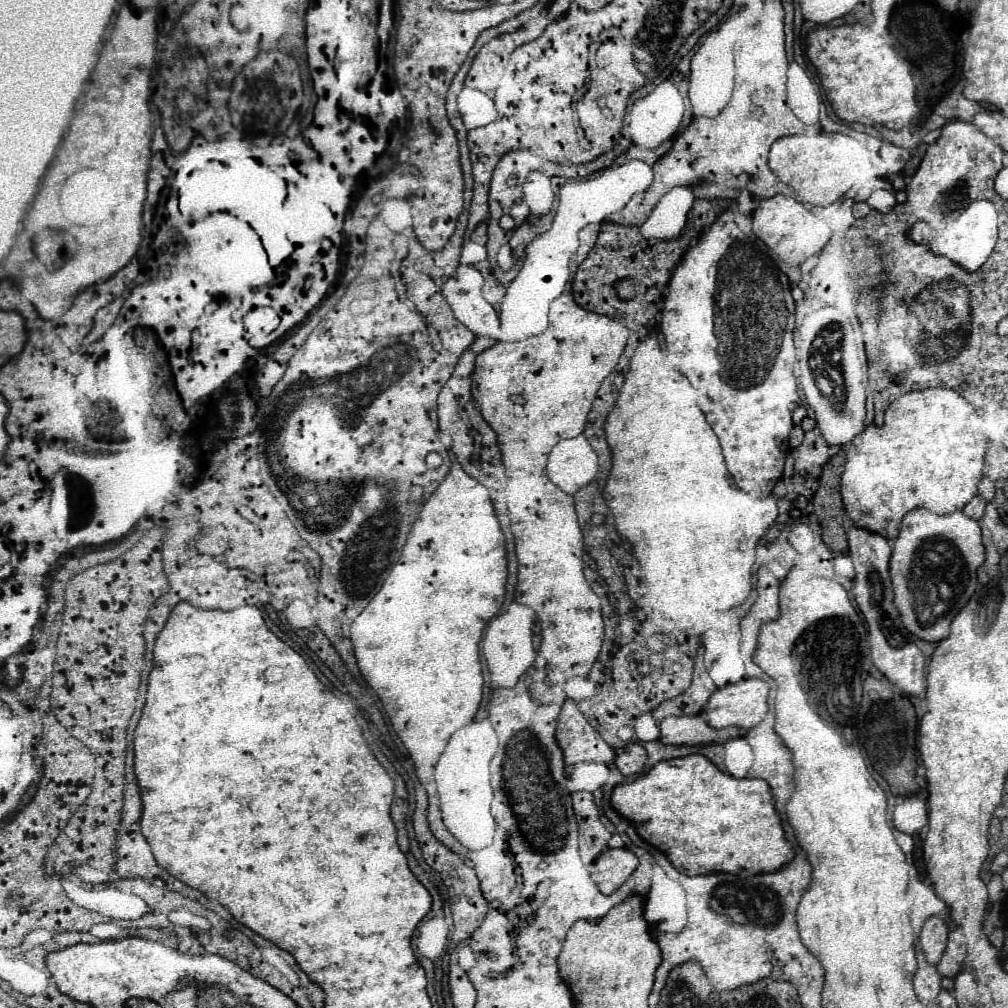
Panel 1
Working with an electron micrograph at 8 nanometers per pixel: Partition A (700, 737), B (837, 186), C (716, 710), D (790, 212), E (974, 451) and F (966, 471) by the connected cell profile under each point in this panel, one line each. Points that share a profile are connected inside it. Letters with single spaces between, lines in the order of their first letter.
A
B
C
D
E F

